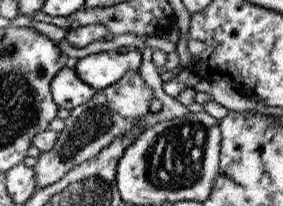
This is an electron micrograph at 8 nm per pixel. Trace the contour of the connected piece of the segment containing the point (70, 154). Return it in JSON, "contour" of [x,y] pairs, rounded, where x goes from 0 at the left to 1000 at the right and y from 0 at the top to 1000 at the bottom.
{"contour":[[[481,345],[438,350],[438,364],[399,408],[339,437],[311,490],[244,534],[226,578],[226,621],[201,646],[198,689],[177,733],[141,738],[113,811],[124,893],[163,913],[205,879],[240,825],[279,791],[332,762],[403,670],[431,660],[452,626],[481,612],[527,544],[523,495],[544,471],[537,432]]]}

